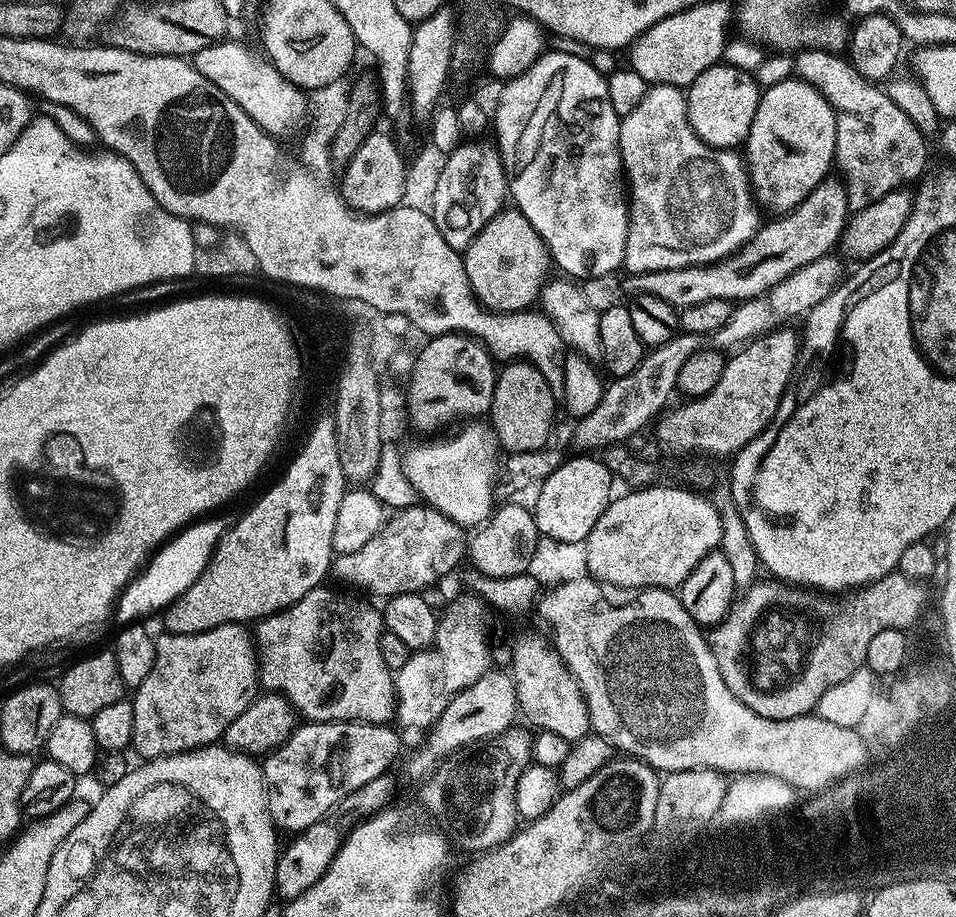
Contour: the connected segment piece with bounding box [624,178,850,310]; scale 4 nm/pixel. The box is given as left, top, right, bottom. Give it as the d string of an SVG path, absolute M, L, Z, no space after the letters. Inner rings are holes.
M829 178L823 180L814 190L810 190L808 197L796 208L791 208L788 212L777 215L776 220L761 223L758 231L747 241L740 251L714 264L697 266L695 268L675 268L674 270L654 270L653 272L638 272L625 275L624 288L628 291L629 297L653 296L661 299L672 308L677 310L686 306L695 306L697 302L710 302L710 298L722 298L739 302L749 300L755 296L762 296L782 278L794 274L802 266L810 266L814 258L822 258L833 251L835 244L841 243L845 227L850 219L850 209L848 207L848 195L844 189L843 179Z

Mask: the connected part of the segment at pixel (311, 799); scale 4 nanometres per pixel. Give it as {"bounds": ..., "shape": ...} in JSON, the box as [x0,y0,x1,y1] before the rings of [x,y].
{"bounds":[263,720,401,834],"shape":[[[334,720],[331,722],[304,722],[293,731],[292,737],[280,747],[263,757],[264,786],[268,790],[270,814],[281,833],[295,834],[325,819],[331,810],[339,809],[340,803],[358,786],[374,782],[385,775],[388,767],[400,752],[401,733],[388,724],[362,724],[359,720]]]}

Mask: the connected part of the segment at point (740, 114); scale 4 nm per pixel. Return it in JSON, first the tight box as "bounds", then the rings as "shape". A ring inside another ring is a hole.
{"bounds":[686,62,762,149],"shape":[[[721,62],[702,70],[702,74],[698,74],[698,78],[694,78],[694,82],[686,88],[686,110],[694,134],[698,134],[698,138],[702,138],[702,142],[706,142],[711,148],[739,149],[739,144],[741,147],[750,134],[761,91],[762,88],[753,73],[743,72],[729,64]]]}

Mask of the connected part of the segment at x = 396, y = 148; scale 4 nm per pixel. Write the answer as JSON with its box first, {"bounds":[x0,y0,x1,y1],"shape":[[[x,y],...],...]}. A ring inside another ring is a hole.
{"bounds":[339,130,407,214],"shape":[[[376,130],[369,131],[362,146],[358,146],[353,156],[347,157],[345,164],[348,165],[344,168],[344,177],[339,177],[340,195],[351,208],[355,208],[358,212],[365,214],[389,212],[391,208],[402,205],[403,187],[406,186],[407,178],[405,153],[396,140],[388,132],[387,134]]]}

